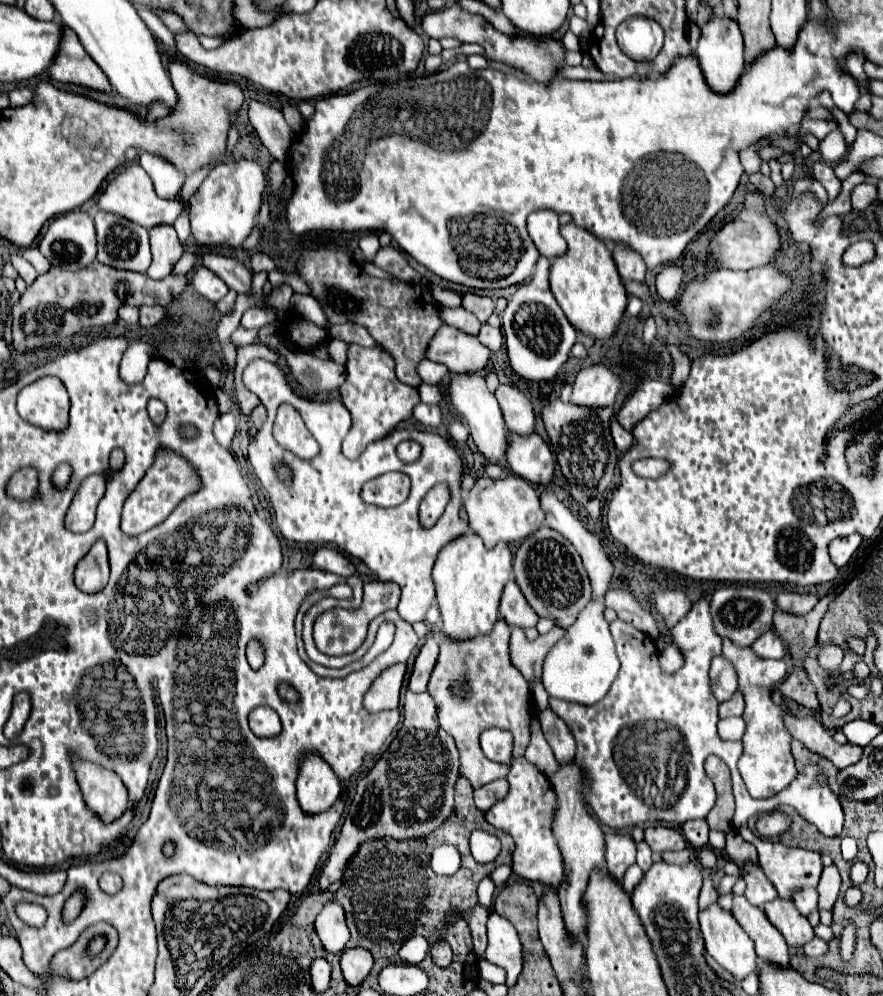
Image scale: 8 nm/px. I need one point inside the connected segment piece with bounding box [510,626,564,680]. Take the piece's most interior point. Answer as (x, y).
(528, 656)

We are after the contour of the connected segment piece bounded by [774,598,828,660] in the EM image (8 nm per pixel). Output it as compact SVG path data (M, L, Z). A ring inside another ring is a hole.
M822 598L816 608L812 608L804 616L796 616L784 610L778 610L774 614L774 630L778 636L782 636L788 644L788 650L792 656L804 656L806 650L810 650L816 644L816 634L818 634L818 624L828 608L828 598Z

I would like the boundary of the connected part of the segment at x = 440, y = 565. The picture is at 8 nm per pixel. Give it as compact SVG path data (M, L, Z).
M464 534L454 544L448 544L434 564L436 602L442 614L440 634L448 640L462 642L480 634L490 634L498 620L498 604L504 584L512 576L512 554L508 544L496 544L488 550L480 536Z

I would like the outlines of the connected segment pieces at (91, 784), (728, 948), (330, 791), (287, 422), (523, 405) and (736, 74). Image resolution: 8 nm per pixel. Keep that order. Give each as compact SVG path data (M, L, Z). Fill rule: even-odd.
M80 756L72 758L72 768L80 784L86 806L104 822L112 824L128 808L128 792L120 776L104 766L82 760Z
M714 902L712 906L708 906L706 910L700 910L700 928L702 928L702 936L706 940L706 950L708 954L722 964L726 970L730 970L738 980L746 978L754 968L756 968L756 952L754 952L754 944L750 940L750 936L744 932L744 928L738 924L738 920L732 916L732 912L726 912L720 908L718 902Z
M310 754L300 766L298 776L300 786L300 806L304 812L316 814L324 812L340 796L340 780L332 776L326 762Z
M282 404L274 422L274 438L280 446L292 450L299 458L312 458L318 454L318 442L306 428L300 414L290 406Z
M500 384L496 390L498 404L502 408L502 416L510 432L518 436L528 436L534 432L534 410L530 400L514 386Z
M712 16L702 28L702 36L696 48L696 56L706 78L706 84L714 88L716 94L730 94L736 88L742 72L744 72L744 48L742 48L742 34L736 20L724 16Z

